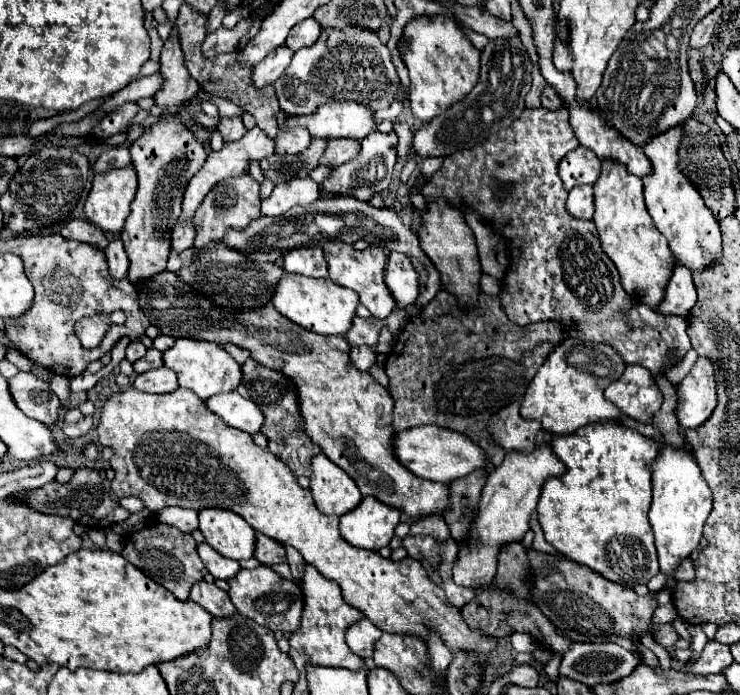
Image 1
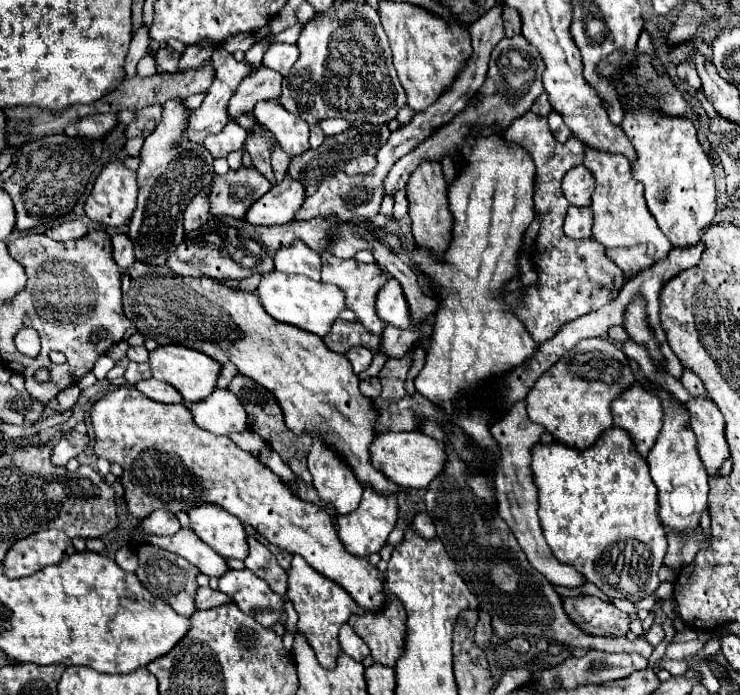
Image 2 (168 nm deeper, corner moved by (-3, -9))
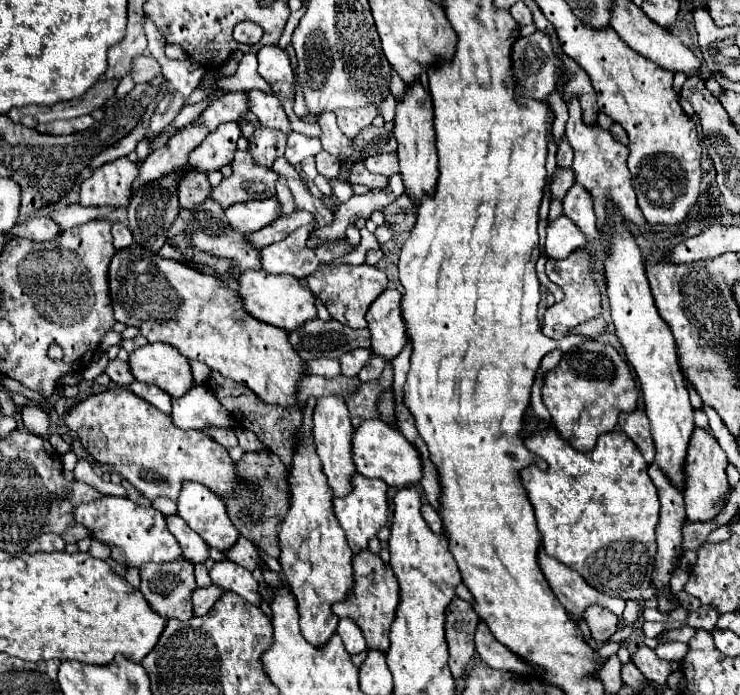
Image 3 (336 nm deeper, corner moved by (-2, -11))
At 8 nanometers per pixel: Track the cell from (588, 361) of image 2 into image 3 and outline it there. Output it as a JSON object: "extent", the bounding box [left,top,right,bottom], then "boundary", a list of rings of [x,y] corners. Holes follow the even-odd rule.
{"extent":[543,339,639,451],"boundary":[[[593,339],[563,353],[559,365],[545,375],[543,403],[549,409],[559,435],[577,451],[591,451],[599,435],[617,427],[619,413],[637,409],[637,399],[639,393],[629,365],[611,345]]]}

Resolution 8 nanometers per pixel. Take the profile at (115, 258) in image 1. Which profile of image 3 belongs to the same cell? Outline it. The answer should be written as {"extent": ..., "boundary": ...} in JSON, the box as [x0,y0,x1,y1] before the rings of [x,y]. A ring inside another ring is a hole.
{"extent":[113,223,131,249],"boundary":[[[113,223],[113,241],[115,241],[115,249],[123,249],[131,245],[131,231],[123,225],[123,223]]]}

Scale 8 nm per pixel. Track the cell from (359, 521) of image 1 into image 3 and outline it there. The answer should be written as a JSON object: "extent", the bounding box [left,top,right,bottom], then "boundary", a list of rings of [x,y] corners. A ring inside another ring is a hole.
{"extent":[331,473,387,553],"boundary":[[[355,473],[351,477],[351,493],[345,497],[333,497],[331,503],[353,553],[367,549],[369,539],[375,537],[377,531],[387,523],[387,485],[381,479],[367,479]]]}

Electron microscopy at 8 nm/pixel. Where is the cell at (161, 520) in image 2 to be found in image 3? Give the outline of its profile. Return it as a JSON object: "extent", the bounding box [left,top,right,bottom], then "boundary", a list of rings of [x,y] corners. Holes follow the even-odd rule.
{"extent":[75,495,181,567],"boundary":[[[101,495],[95,503],[79,503],[75,507],[75,521],[87,527],[93,539],[107,543],[111,547],[111,559],[123,567],[141,567],[149,561],[169,563],[181,555],[179,541],[171,535],[165,525],[165,515],[153,507],[139,507],[125,497],[107,497]]]}

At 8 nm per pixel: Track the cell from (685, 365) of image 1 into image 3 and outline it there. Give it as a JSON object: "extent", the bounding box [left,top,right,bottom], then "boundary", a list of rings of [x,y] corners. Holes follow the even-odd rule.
{"extent":[521,427,659,599],"boundary":[[[545,427],[545,429],[539,429],[535,431],[533,435],[529,435],[525,439],[525,447],[529,451],[533,451],[535,455],[543,457],[547,463],[549,463],[549,469],[547,471],[541,471],[537,469],[535,465],[533,467],[527,467],[521,471],[521,477],[523,477],[523,487],[527,489],[529,493],[529,501],[533,503],[533,509],[535,509],[535,517],[537,517],[537,527],[543,535],[543,549],[547,555],[555,557],[557,561],[561,561],[563,565],[567,565],[569,569],[577,571],[591,587],[595,587],[597,591],[609,595],[609,597],[621,597],[621,599],[641,599],[641,591],[647,589],[651,585],[651,567],[653,567],[653,561],[655,561],[655,525],[659,521],[659,497],[657,497],[657,491],[647,475],[647,467],[645,467],[645,459],[641,455],[641,451],[635,447],[635,443],[623,435],[621,431],[609,431],[605,435],[601,435],[597,439],[597,445],[593,451],[589,453],[581,453],[581,451],[575,451],[571,445],[567,445],[567,441],[563,441],[563,437],[553,429],[553,427]]]}

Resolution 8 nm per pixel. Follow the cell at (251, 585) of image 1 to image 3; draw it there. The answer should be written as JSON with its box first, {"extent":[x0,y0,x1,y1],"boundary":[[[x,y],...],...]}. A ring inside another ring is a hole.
{"extent":[211,559,261,605],"boundary":[[[227,559],[217,561],[211,569],[211,581],[213,581],[213,585],[217,585],[225,591],[233,591],[233,593],[241,595],[243,599],[247,599],[253,605],[261,603],[259,583],[253,579],[251,571],[235,565],[233,561],[227,561]]]}

